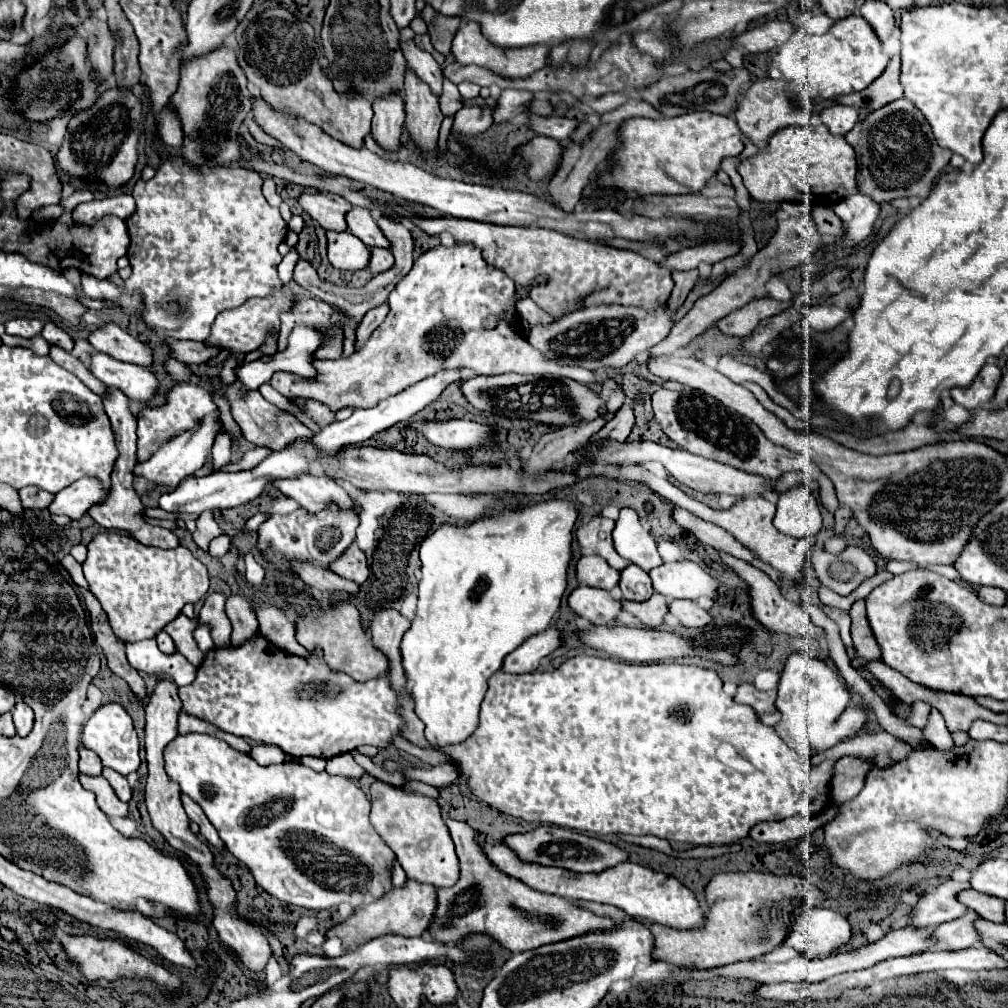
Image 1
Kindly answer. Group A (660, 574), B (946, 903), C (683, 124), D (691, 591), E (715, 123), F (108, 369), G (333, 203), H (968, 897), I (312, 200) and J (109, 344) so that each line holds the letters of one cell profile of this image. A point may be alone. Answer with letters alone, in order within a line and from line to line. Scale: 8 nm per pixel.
A D
B
C E
F
G I
H
J

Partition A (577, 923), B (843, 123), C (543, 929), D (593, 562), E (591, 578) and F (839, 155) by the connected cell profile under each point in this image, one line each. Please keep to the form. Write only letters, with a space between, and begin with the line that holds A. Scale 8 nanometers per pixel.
A C
B
D E
F

